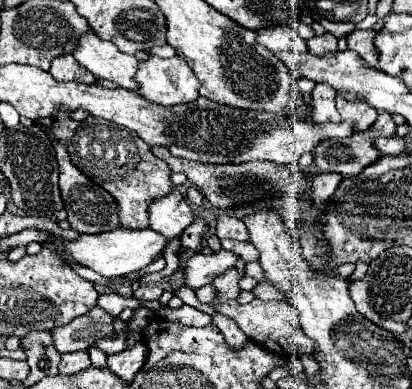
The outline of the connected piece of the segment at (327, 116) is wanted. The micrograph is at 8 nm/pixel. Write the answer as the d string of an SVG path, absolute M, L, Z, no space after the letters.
M316 84L312 90L312 120L316 124L326 124L326 122L340 122L340 114L334 106L336 92L328 84Z

